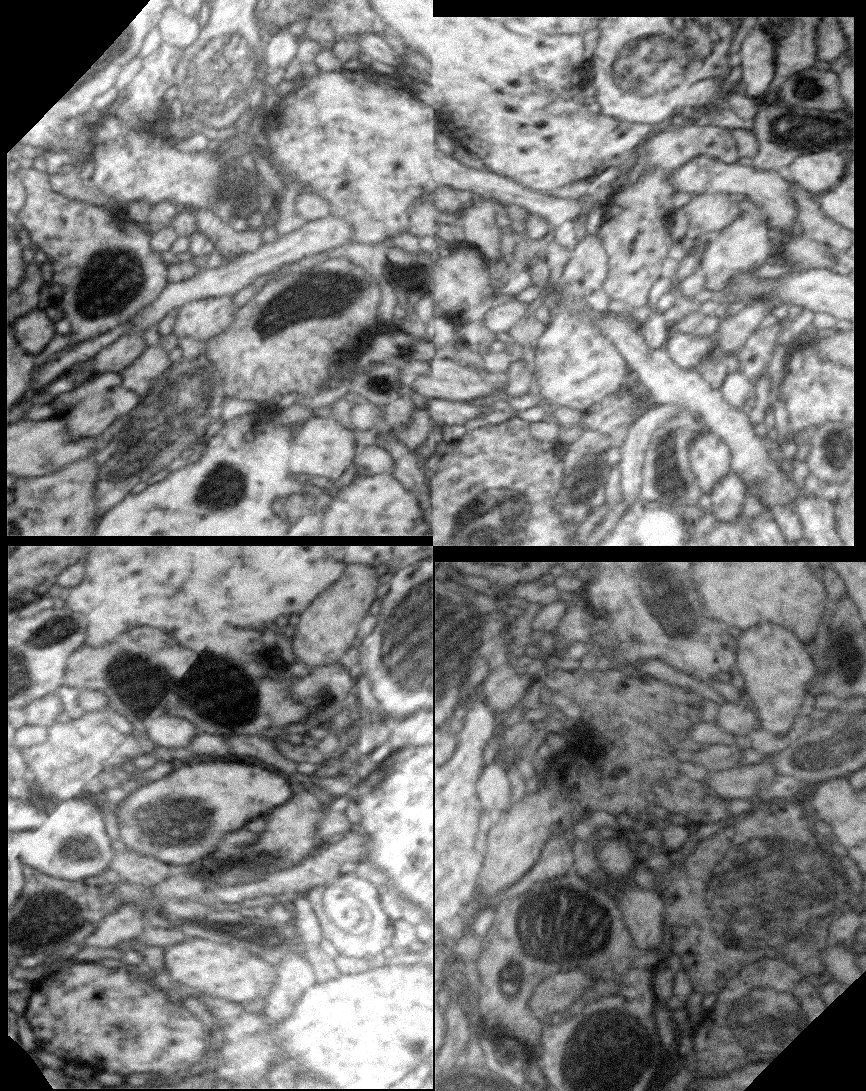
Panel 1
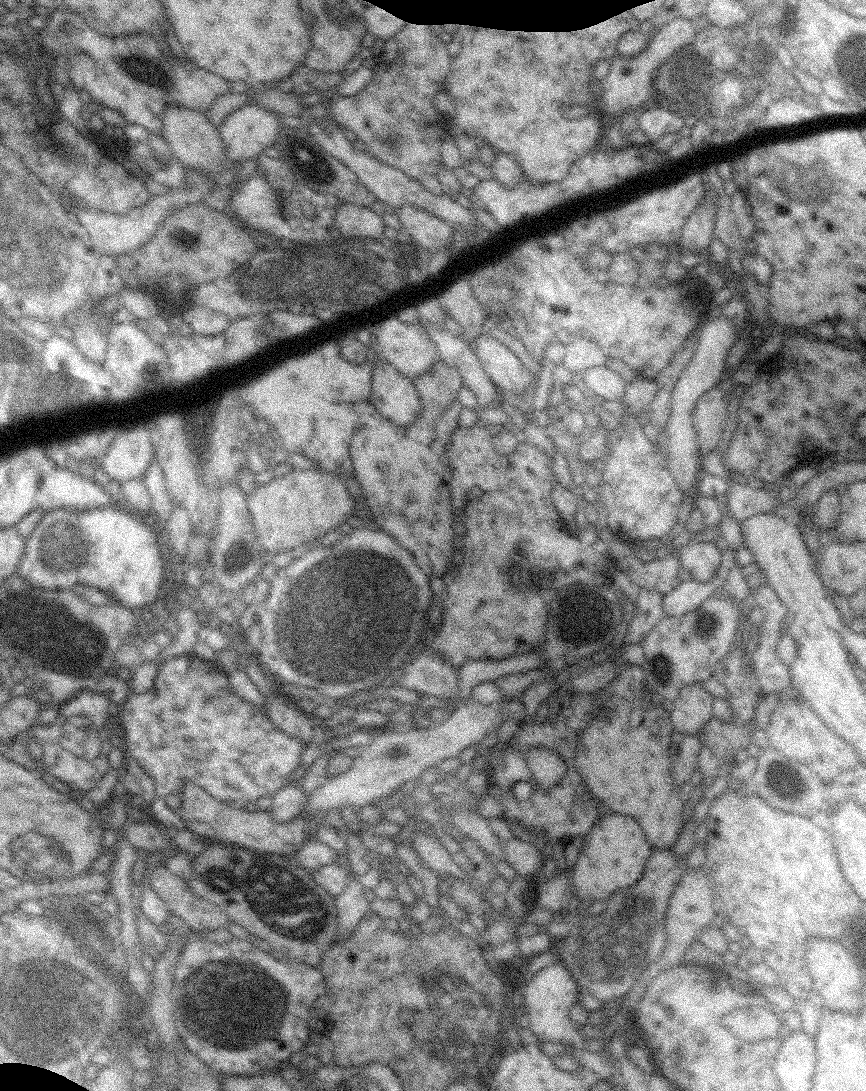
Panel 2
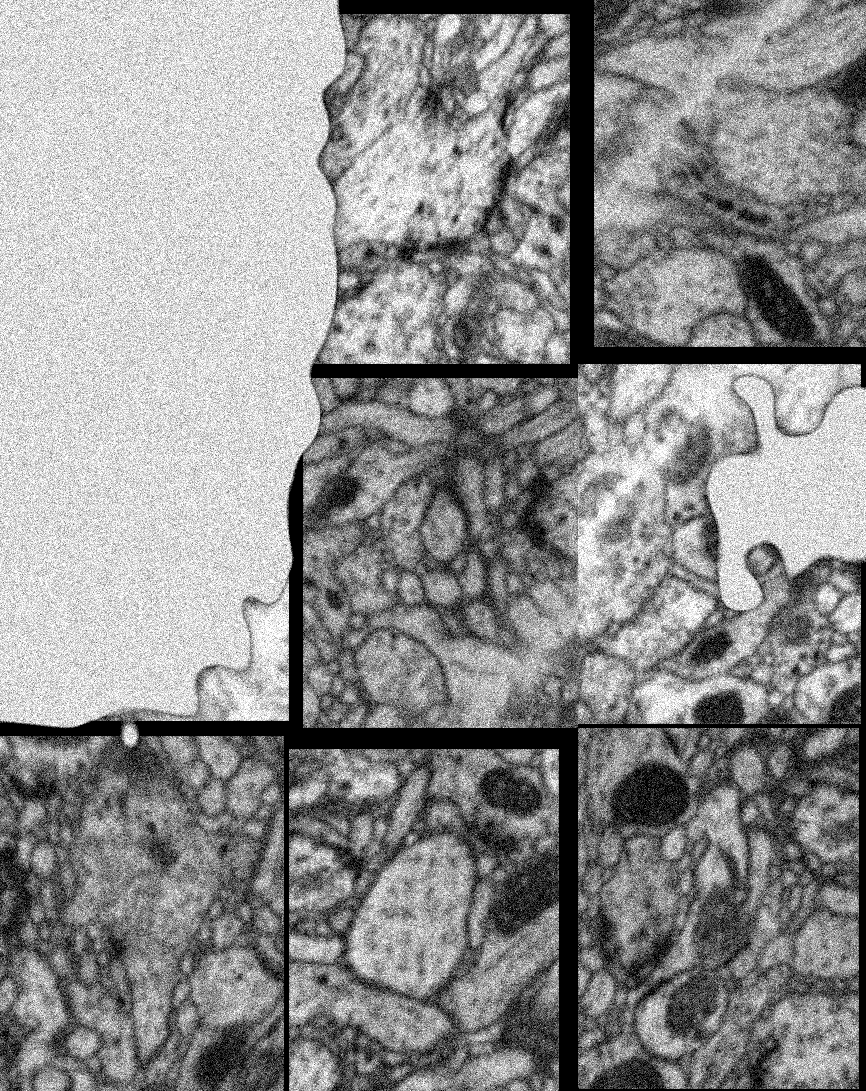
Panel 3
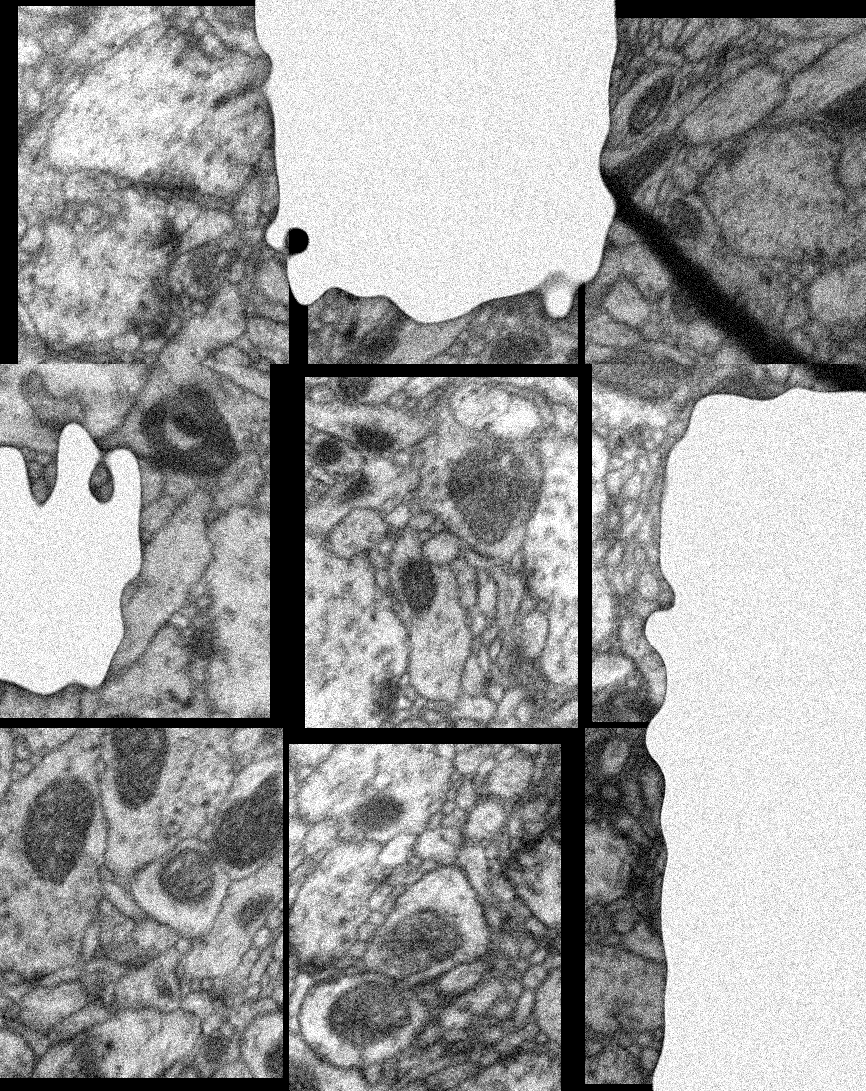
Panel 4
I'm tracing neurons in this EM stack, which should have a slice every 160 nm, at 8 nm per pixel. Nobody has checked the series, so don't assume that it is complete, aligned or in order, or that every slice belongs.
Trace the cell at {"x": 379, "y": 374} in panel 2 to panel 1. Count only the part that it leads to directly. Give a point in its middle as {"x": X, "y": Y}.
{"x": 370, "y": 461}

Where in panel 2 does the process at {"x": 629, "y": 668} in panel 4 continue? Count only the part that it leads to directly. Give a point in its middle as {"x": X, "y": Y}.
{"x": 287, "y": 803}

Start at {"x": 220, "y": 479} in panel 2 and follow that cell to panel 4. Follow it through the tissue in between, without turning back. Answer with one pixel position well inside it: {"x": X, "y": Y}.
{"x": 423, "y": 764}

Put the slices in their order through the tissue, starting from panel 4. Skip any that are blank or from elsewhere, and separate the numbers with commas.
4, 3, 1, 2

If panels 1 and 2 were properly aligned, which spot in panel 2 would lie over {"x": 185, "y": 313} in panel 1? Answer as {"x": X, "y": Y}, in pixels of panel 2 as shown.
{"x": 434, "y": 223}

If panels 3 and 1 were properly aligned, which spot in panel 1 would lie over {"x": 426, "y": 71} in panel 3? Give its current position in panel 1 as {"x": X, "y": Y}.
{"x": 600, "y": 23}

